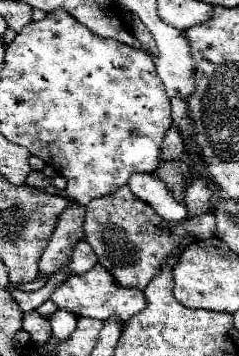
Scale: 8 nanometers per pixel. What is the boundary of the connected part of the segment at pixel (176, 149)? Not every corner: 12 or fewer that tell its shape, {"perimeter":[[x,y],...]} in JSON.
{"perimeter":[[176,124],[170,126],[162,146],[162,160],[182,158],[184,140]]}

